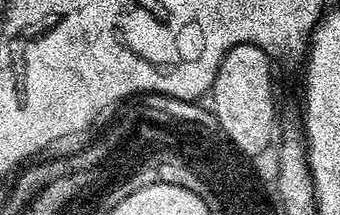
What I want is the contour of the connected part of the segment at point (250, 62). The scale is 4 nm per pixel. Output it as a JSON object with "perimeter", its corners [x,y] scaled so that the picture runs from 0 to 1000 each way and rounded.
{"perimeter":[[[700,205],[665,242],[618,423],[618,516],[706,712],[756,702],[788,651],[800,540],[818,512],[812,419],[800,405],[803,274],[747,205]]]}

